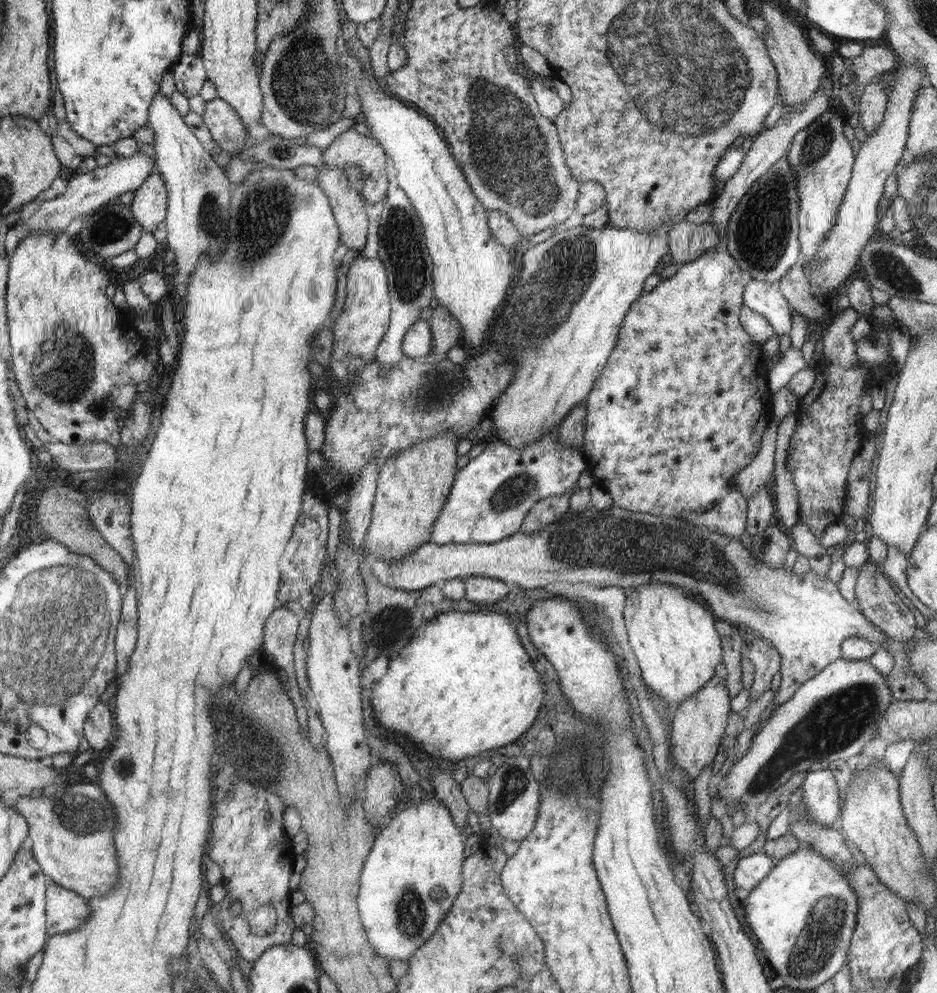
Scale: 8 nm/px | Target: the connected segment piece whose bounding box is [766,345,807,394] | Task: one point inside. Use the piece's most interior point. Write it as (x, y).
(790, 362)

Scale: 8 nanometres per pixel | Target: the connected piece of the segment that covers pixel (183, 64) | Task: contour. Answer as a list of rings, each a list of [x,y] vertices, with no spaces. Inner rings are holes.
[[[198,54],[182,55],[180,62],[173,69],[176,91],[185,94],[188,98],[198,95],[208,81],[203,60]]]

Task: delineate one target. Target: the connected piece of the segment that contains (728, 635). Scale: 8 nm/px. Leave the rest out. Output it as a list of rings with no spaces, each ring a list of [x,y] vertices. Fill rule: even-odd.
[[[716,619],[715,626],[723,646],[722,662],[726,668],[726,679],[723,683],[731,698],[734,698],[743,688],[741,662],[746,642],[742,632],[729,623]]]

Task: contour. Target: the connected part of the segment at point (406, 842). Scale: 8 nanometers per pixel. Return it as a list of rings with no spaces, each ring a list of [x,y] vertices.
[[[426,790],[423,791],[422,803],[411,803],[405,801],[400,810],[394,815],[394,818],[377,835],[377,840],[373,844],[373,850],[370,851],[368,862],[365,863],[364,870],[361,872],[360,891],[357,896],[358,908],[361,913],[361,920],[368,930],[369,943],[373,948],[388,960],[410,960],[414,954],[427,940],[433,938],[434,932],[441,926],[449,911],[456,902],[456,896],[460,895],[460,886],[464,886],[464,872],[462,862],[464,862],[464,838],[460,834],[457,824],[452,822],[453,815],[449,808],[439,800],[437,796],[429,795]]]

